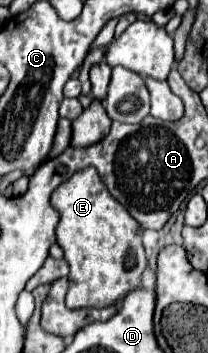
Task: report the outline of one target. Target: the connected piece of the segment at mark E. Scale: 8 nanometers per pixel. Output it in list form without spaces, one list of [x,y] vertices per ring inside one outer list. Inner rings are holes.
[[[83,168],[63,182],[51,194],[51,206],[61,216],[57,244],[69,264],[69,292],[65,298],[69,308],[105,308],[141,286],[141,274],[147,268],[141,244],[143,228],[107,192],[95,168]]]

